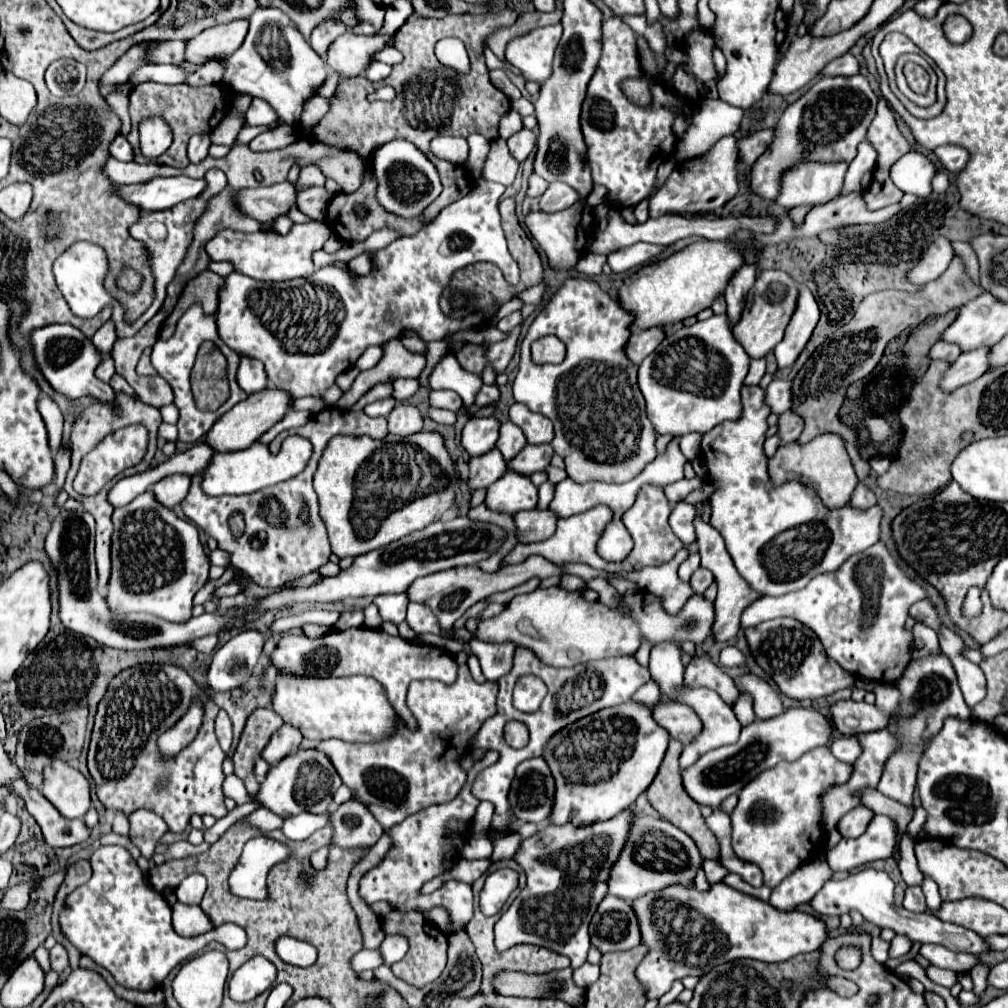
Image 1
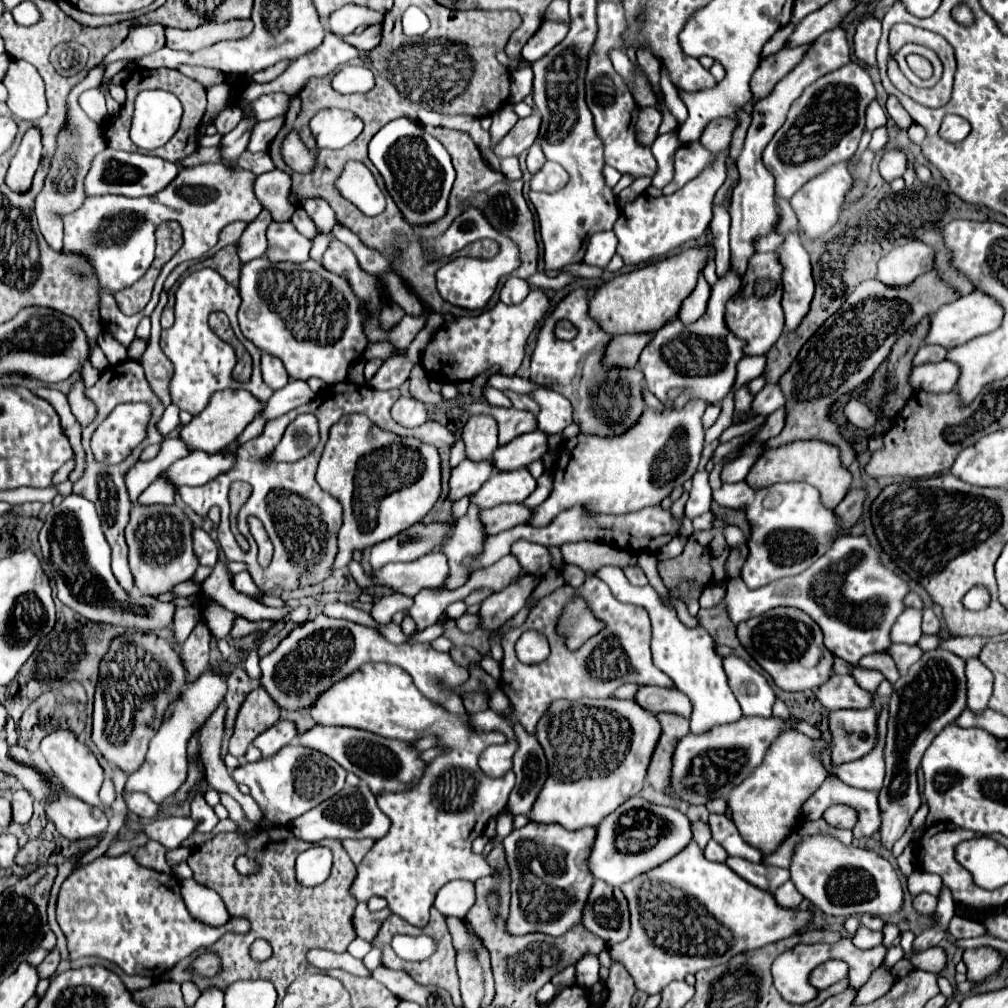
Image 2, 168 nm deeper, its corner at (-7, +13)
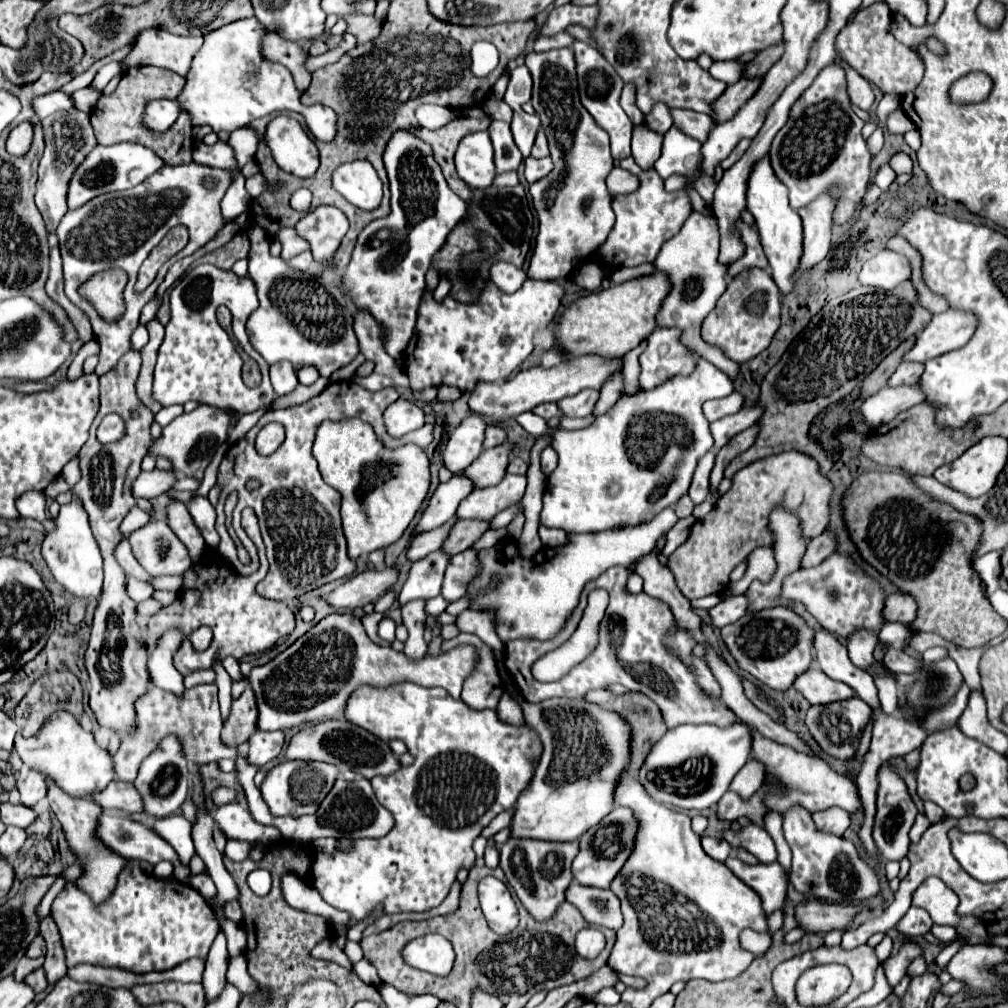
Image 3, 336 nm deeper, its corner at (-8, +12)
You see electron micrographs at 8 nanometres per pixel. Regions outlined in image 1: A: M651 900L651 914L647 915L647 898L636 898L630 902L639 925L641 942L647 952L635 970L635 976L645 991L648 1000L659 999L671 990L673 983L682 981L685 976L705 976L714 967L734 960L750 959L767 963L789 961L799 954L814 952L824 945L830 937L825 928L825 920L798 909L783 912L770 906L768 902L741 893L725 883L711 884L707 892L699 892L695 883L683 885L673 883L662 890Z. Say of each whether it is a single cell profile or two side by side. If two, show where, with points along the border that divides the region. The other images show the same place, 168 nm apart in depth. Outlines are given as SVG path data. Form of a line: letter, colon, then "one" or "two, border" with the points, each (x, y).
A: one

